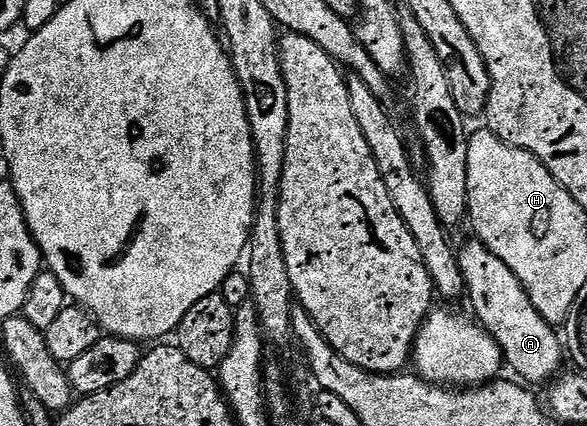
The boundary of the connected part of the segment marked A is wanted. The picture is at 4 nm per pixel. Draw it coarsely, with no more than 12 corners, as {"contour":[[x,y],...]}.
{"contour":[[479,238],[457,252],[472,315],[524,383],[565,360],[554,325]]}

